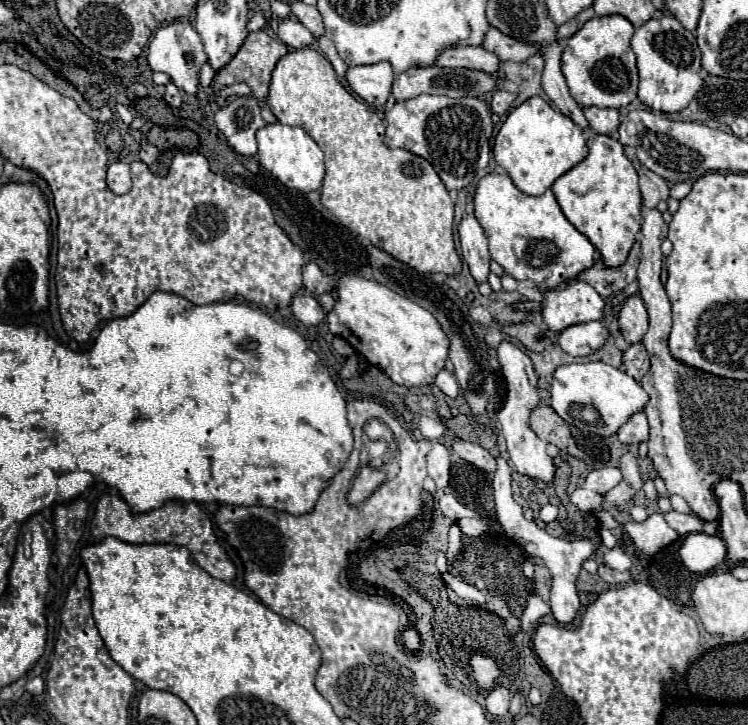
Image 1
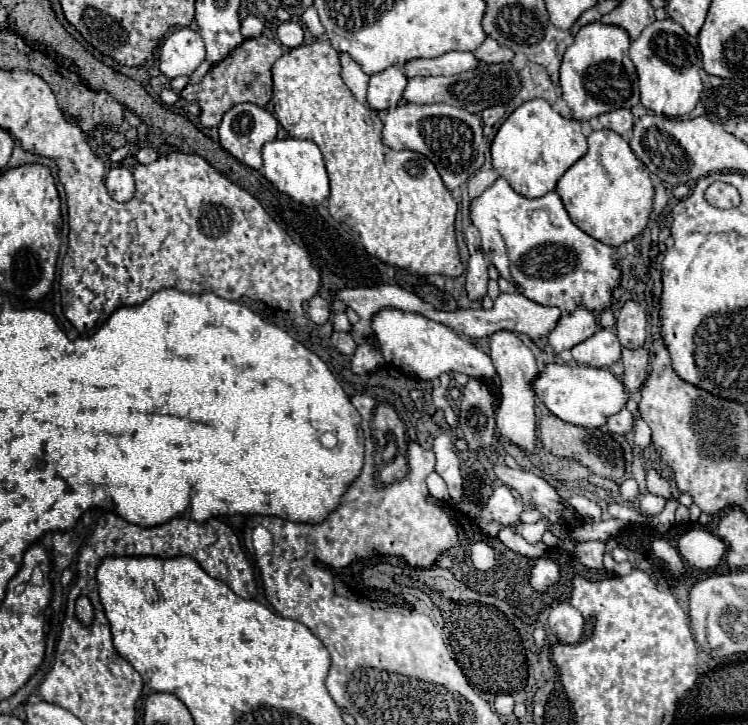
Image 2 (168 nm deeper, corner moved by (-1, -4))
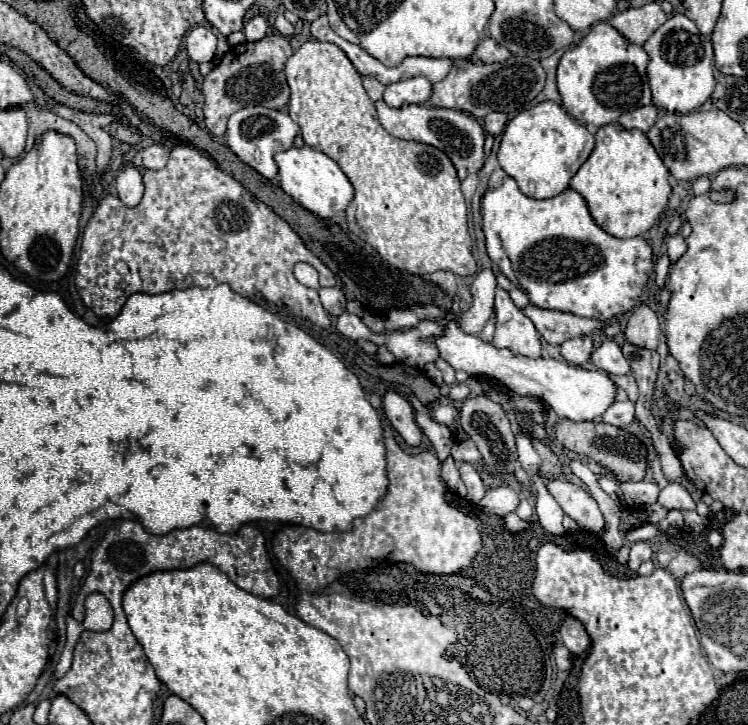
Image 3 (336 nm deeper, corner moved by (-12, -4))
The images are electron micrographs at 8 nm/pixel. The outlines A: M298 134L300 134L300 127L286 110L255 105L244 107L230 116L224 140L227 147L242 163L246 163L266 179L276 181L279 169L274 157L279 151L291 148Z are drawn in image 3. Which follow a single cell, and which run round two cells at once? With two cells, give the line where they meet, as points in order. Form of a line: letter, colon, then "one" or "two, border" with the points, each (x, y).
A: one

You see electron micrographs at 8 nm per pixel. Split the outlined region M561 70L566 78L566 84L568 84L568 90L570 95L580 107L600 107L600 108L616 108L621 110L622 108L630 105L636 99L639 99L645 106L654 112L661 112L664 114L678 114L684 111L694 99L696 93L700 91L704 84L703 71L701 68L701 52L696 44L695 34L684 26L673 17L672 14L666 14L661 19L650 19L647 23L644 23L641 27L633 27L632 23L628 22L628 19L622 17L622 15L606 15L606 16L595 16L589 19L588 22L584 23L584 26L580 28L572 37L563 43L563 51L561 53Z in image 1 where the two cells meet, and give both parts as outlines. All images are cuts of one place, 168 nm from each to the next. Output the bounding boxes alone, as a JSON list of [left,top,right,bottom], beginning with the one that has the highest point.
[[630,13,704,115],[561,15,639,108]]

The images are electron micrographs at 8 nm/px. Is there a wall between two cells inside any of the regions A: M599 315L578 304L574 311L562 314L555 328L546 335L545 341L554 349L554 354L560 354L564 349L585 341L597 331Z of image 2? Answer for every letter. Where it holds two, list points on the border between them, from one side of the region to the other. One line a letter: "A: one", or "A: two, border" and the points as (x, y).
A: one

